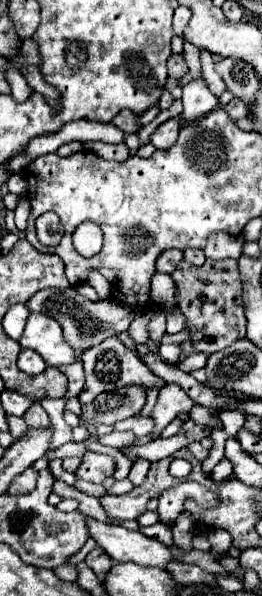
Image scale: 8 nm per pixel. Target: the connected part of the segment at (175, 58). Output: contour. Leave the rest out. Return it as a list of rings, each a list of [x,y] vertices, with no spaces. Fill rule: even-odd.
[[[172,54],[172,56],[168,58],[168,72],[170,72],[170,76],[168,76],[166,88],[172,92],[174,98],[180,98],[180,96],[182,96],[182,86],[180,86],[178,82],[180,82],[180,78],[184,78],[186,72],[188,72],[182,54],[180,54],[180,56],[178,56],[178,54]]]

